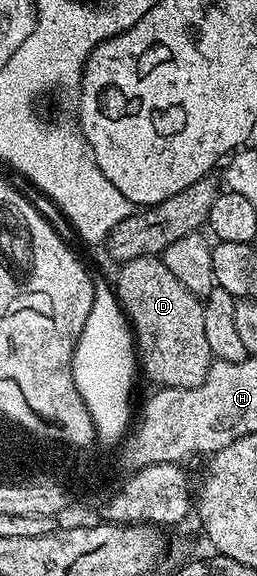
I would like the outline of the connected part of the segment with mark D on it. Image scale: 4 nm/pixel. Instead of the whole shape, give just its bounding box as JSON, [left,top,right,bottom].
[114,256,214,388]

